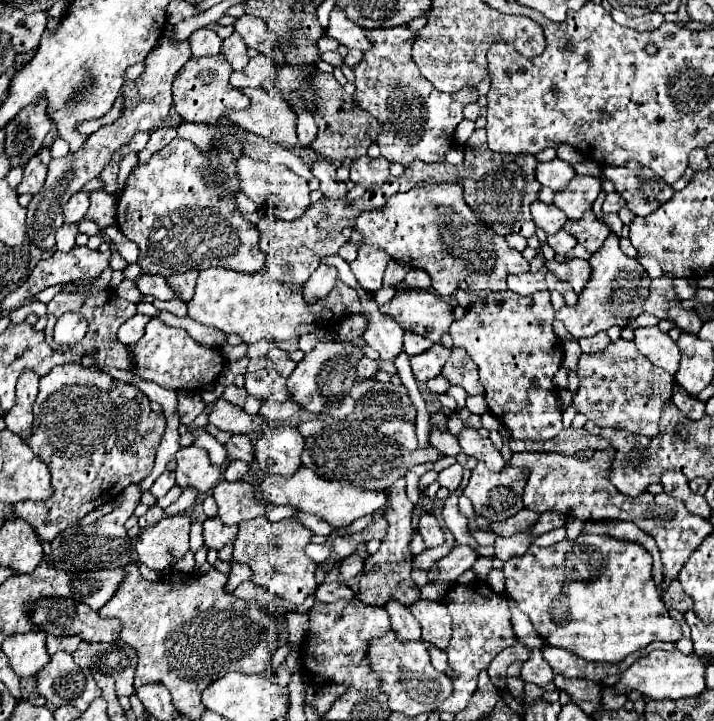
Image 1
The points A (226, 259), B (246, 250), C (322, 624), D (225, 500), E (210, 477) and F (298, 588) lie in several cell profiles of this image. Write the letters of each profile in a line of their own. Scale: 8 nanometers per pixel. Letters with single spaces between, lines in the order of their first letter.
A B
C
D
E
F

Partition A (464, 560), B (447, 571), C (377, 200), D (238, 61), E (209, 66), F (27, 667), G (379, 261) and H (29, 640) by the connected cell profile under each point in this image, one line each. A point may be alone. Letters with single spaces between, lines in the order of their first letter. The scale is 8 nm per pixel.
A B
C
D
E
F H
G

